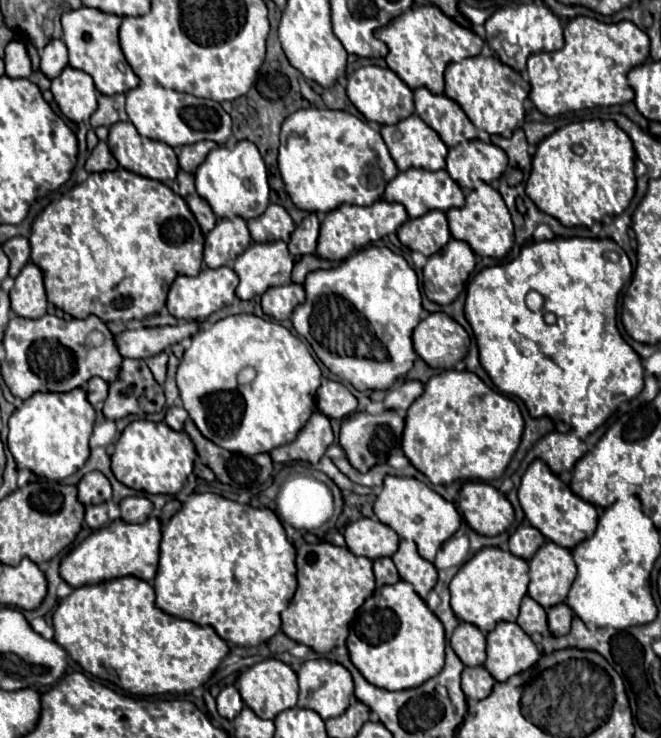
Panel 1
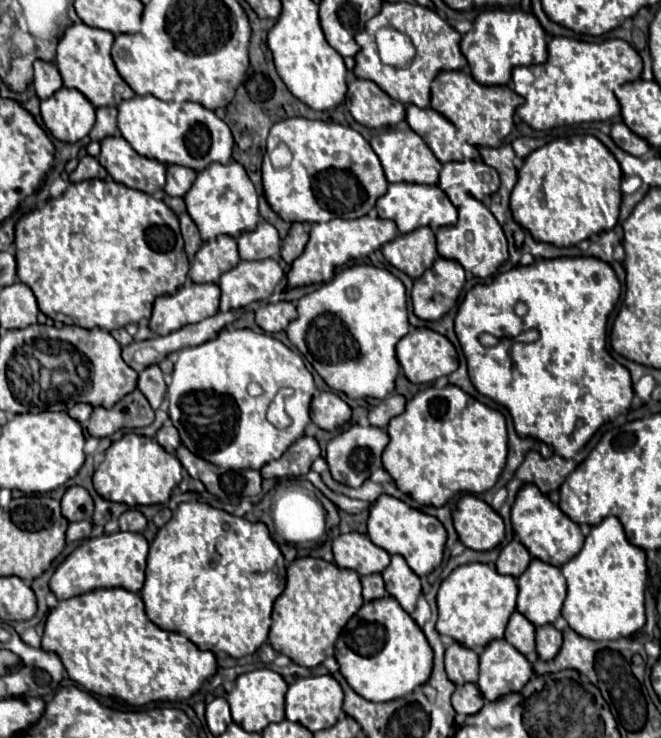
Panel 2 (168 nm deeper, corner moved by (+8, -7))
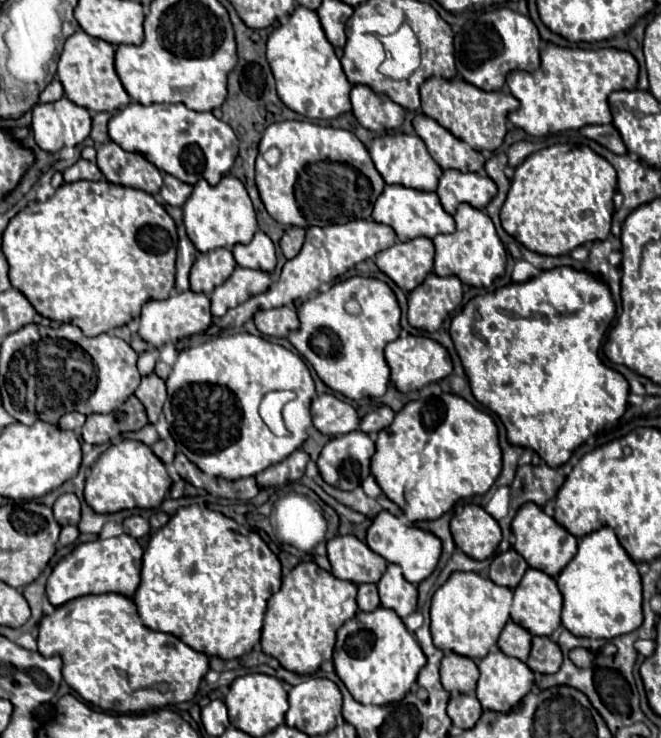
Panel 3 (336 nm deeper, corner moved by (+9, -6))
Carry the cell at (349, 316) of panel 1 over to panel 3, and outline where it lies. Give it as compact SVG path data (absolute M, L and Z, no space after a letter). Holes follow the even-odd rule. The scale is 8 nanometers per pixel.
M351 277L331 285L325 293L307 299L299 309L299 331L289 333L291 345L305 357L319 379L333 391L345 395L347 399L381 397L389 385L389 365L383 357L387 343L399 337L401 309L391 287L379 279ZM355 297L361 305L359 315L349 315L345 303Z

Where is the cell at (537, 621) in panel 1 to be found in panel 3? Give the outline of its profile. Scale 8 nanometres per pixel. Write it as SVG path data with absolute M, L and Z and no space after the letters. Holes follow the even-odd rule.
M509 621L499 635L497 647L499 647L499 651L507 653L509 657L515 657L525 663L529 657L529 651L531 651L531 633L525 631L521 625Z

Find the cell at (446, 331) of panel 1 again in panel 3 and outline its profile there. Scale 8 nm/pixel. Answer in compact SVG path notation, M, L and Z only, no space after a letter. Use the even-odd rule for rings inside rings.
M407 335L407 337L399 337L397 341L389 343L385 347L385 361L391 369L391 381L395 383L397 391L401 393L409 393L409 391L419 391L421 387L429 385L429 383L437 383L443 377L447 377L453 371L449 353L445 347L441 347L437 341L429 339L429 337L415 337L415 335Z

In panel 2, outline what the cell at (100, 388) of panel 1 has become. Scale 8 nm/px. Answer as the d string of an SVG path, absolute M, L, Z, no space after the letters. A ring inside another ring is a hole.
M80 402L80 404L76 404L76 406L72 406L70 410L68 410L68 414L72 416L72 418L76 418L82 426L86 426L86 422L88 422L88 418L90 418L90 414L92 414L92 406L90 404L86 404L86 402Z

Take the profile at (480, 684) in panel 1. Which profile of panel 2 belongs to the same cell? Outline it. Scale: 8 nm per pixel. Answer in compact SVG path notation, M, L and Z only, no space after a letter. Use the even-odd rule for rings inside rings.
M472 682L462 684L452 694L452 706L458 714L476 714L484 706L484 694Z

